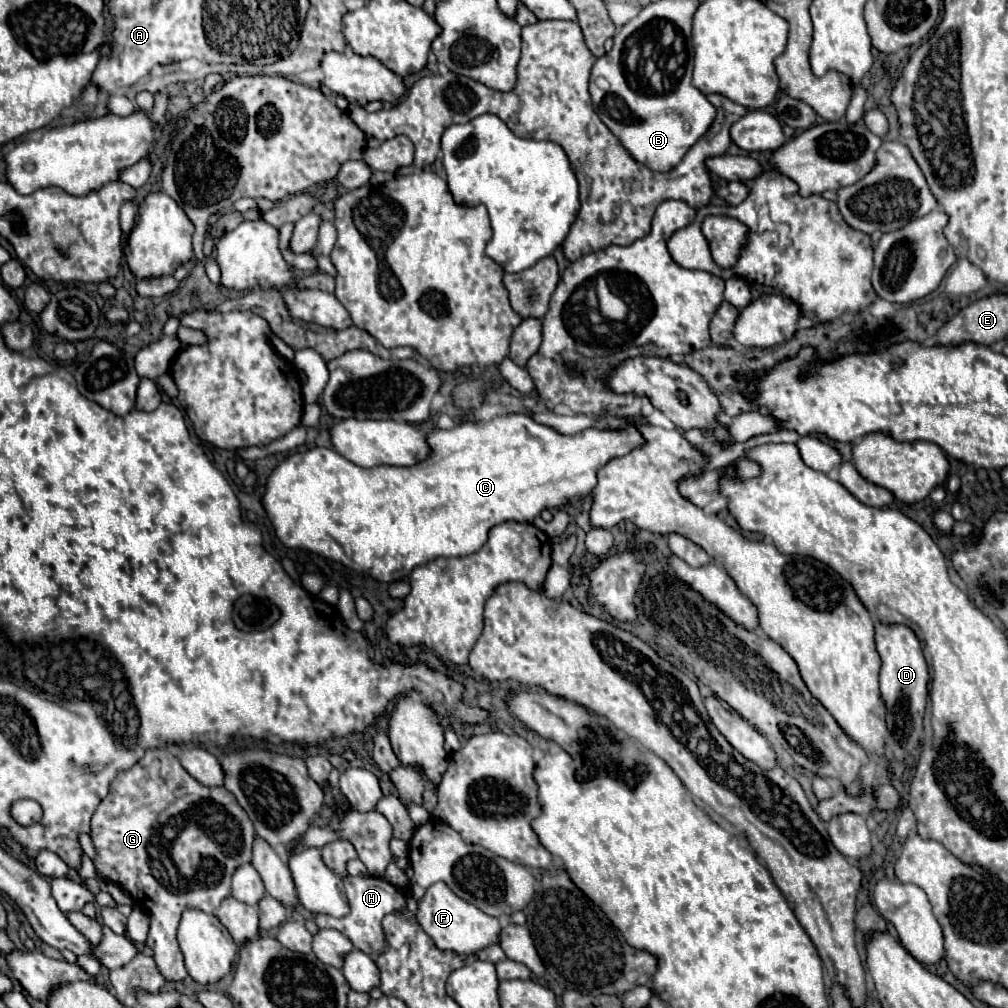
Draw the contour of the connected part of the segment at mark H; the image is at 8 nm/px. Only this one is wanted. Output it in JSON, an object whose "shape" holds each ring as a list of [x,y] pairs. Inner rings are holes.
{"shape":[[[347,876],[345,878],[345,884],[347,884],[347,898],[349,898],[349,906],[351,906],[351,912],[343,918],[333,918],[333,916],[315,916],[315,922],[319,928],[333,928],[333,930],[339,930],[341,934],[345,934],[353,946],[369,956],[379,956],[385,946],[387,946],[387,940],[385,940],[385,930],[381,926],[383,918],[387,914],[397,914],[397,912],[405,912],[405,896],[399,892],[399,888],[395,888],[393,884],[389,884],[387,880],[383,878],[359,878],[359,876]]]}

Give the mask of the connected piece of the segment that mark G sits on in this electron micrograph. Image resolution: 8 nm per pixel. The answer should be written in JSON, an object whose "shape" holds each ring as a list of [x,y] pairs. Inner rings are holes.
{"shape":[[[167,748],[147,750],[143,762],[139,760],[131,770],[119,772],[111,784],[109,794],[101,800],[91,818],[91,840],[97,848],[95,866],[103,880],[119,884],[149,916],[147,946],[155,952],[155,962],[167,980],[183,980],[187,976],[183,954],[177,944],[177,926],[181,914],[189,908],[205,914],[215,914],[219,904],[231,896],[231,878],[239,866],[251,862],[253,842],[257,834],[235,796],[223,786],[207,788],[199,784]]]}

